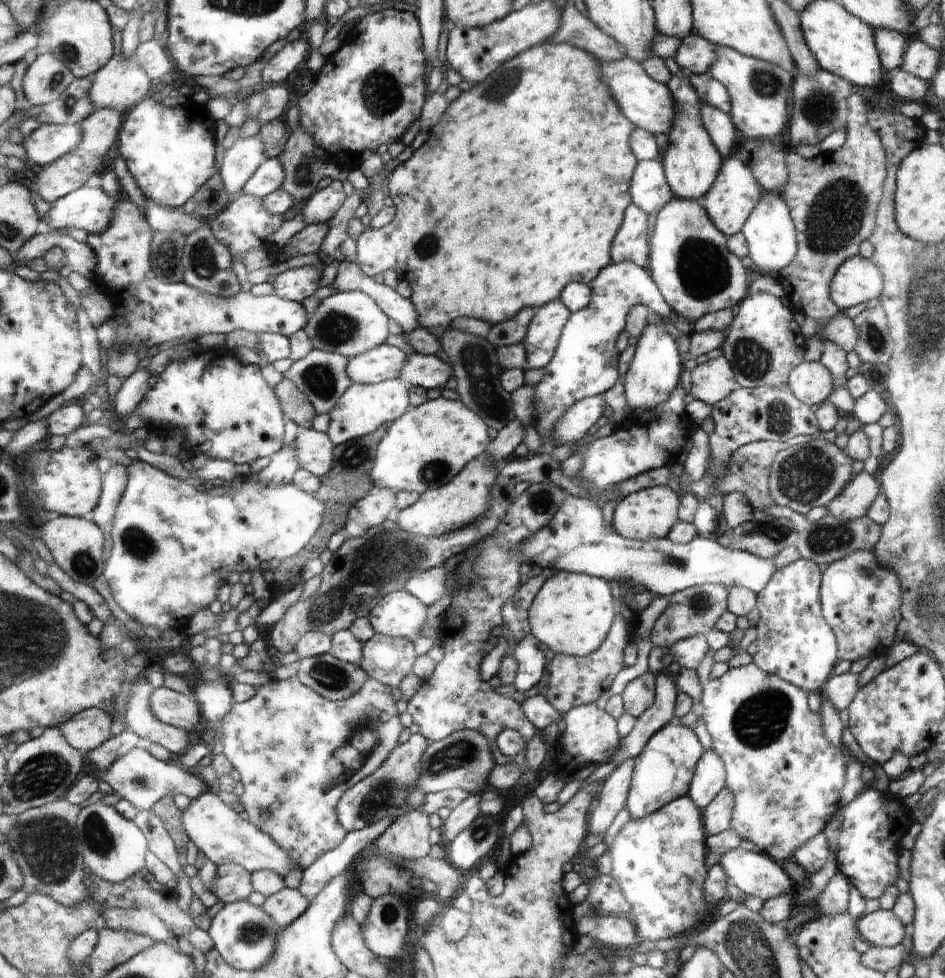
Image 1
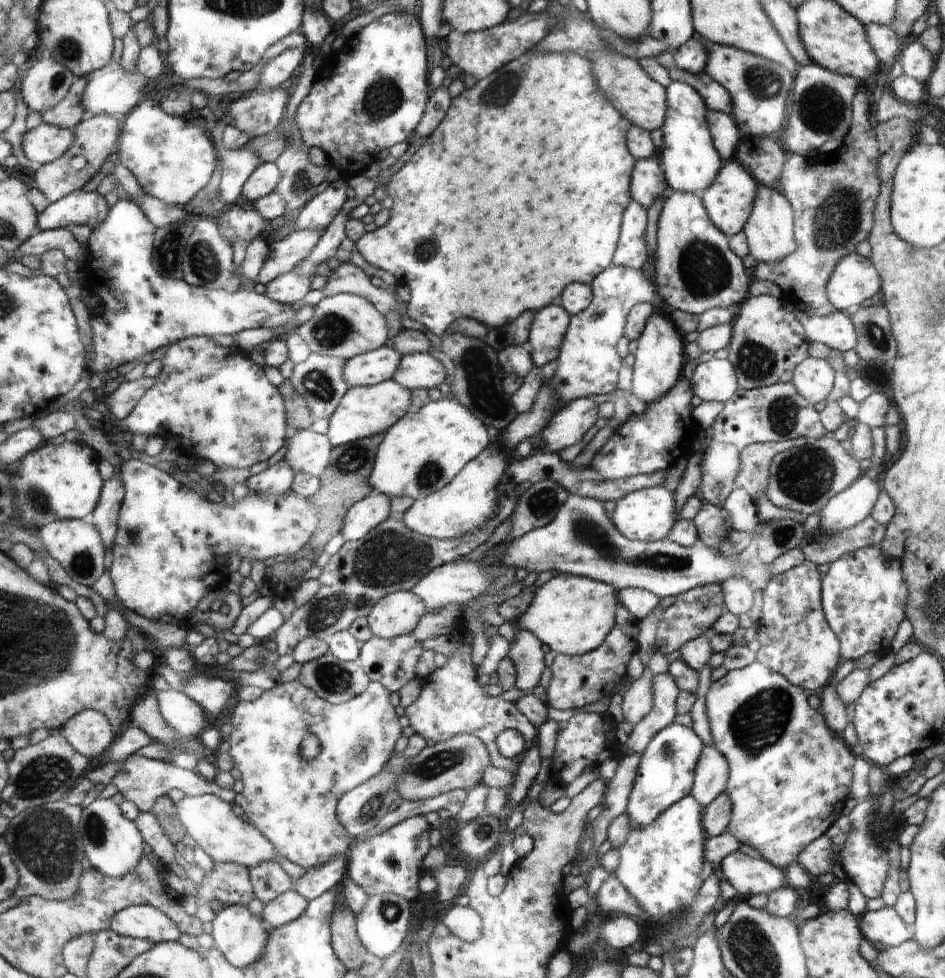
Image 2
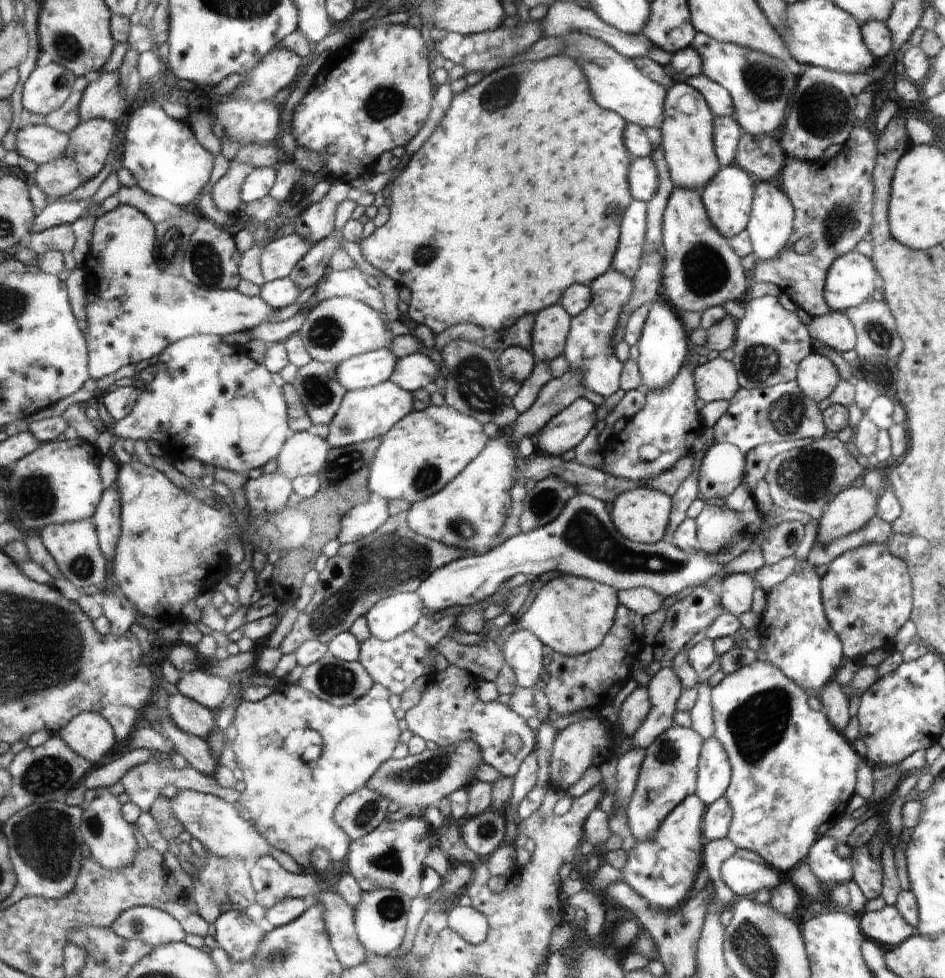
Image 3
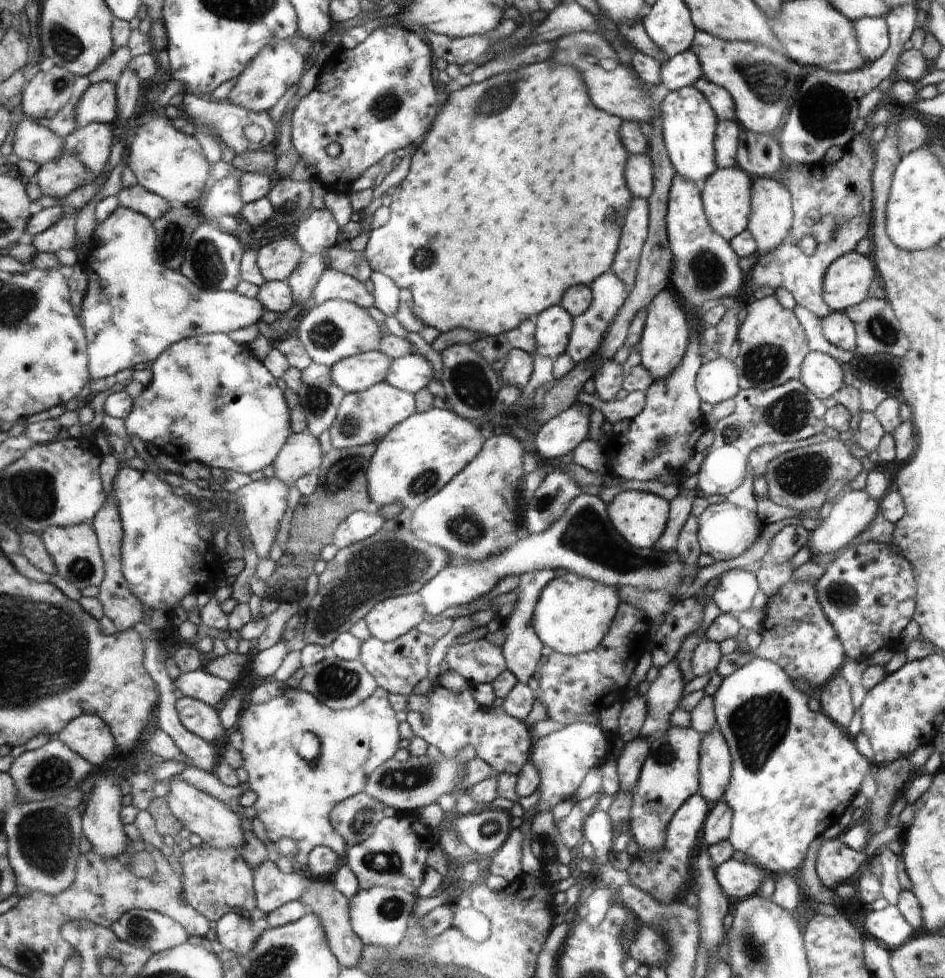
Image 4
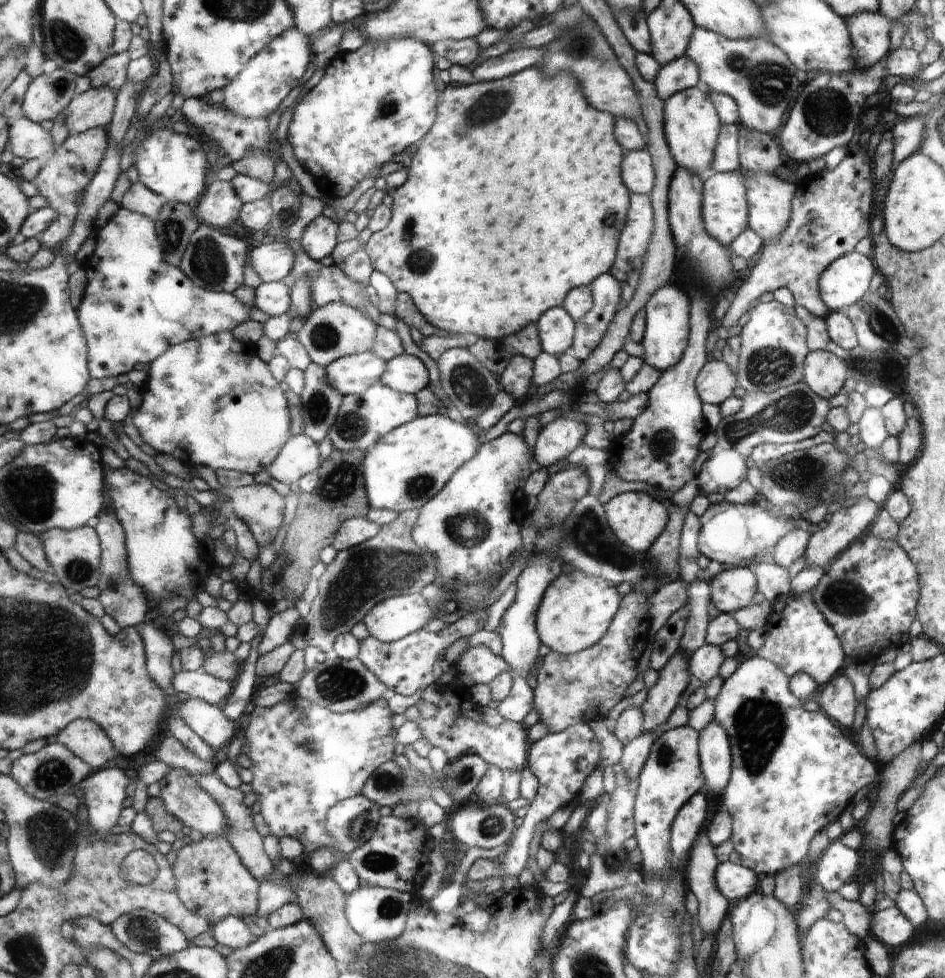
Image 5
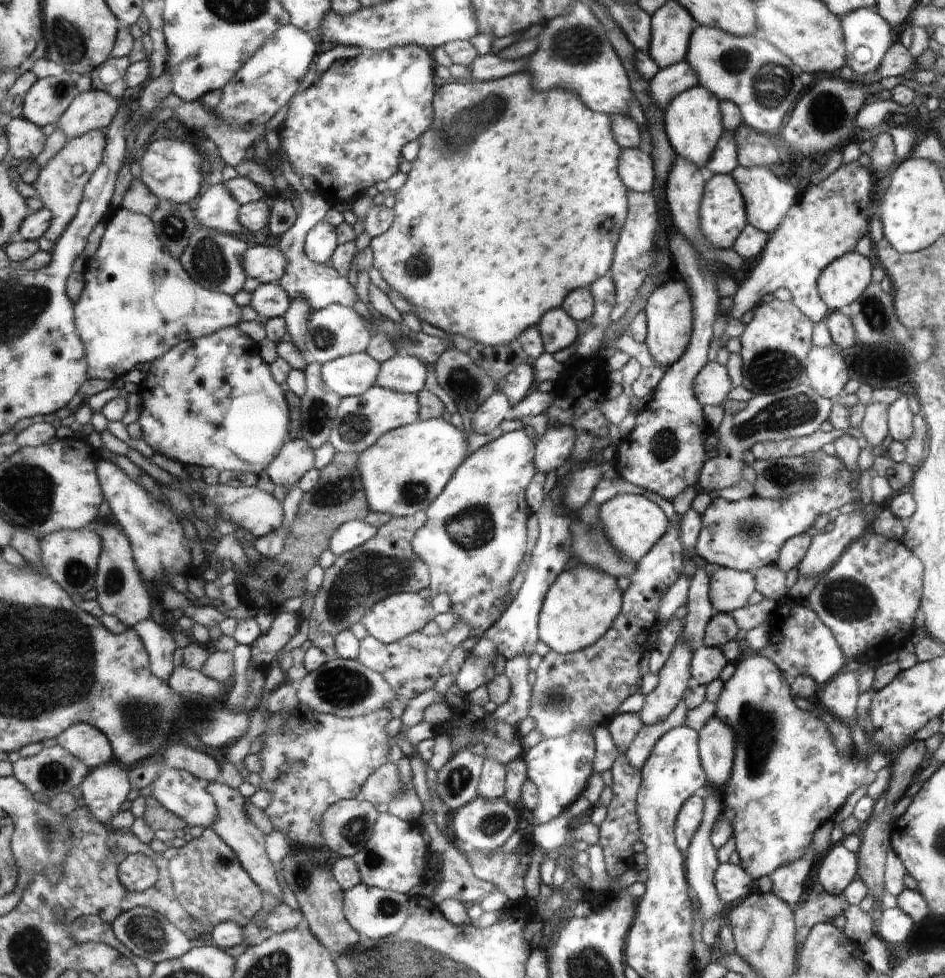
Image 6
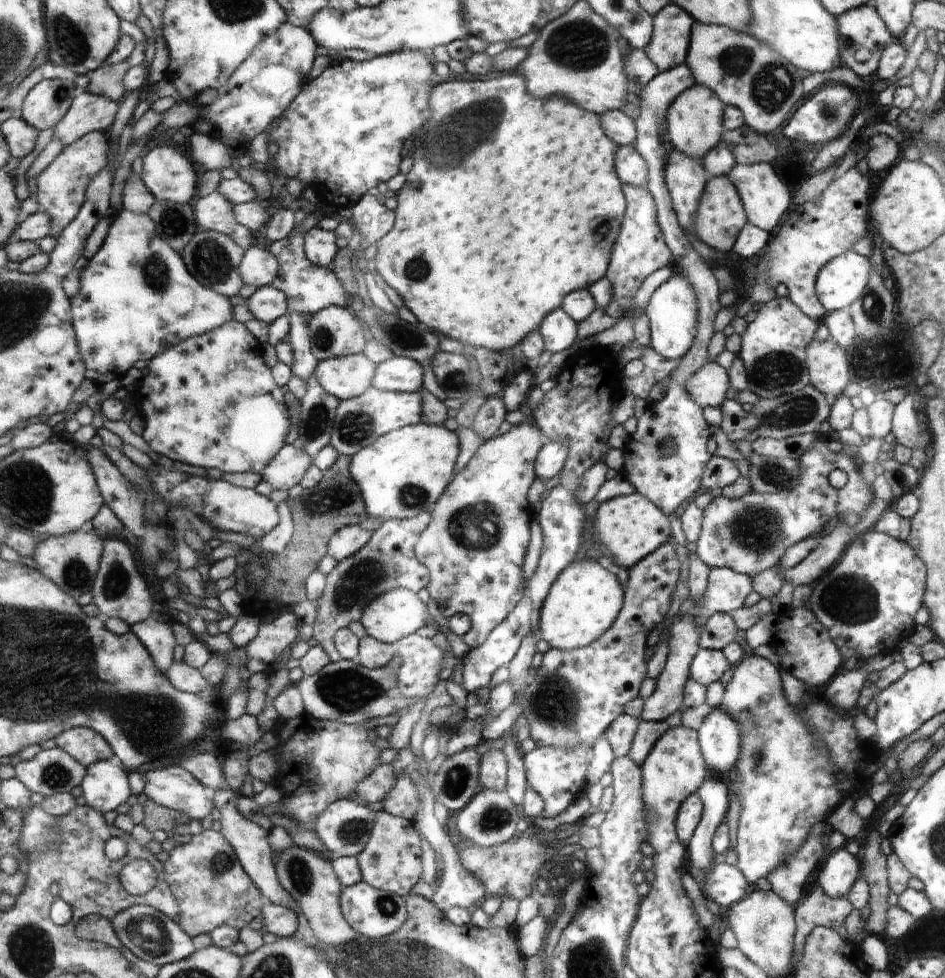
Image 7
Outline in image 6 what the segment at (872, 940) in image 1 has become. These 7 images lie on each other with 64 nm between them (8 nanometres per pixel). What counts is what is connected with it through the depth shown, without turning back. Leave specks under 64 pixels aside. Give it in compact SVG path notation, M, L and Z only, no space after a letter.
M900 907L886 908L881 912L880 920L875 925L875 934L885 943L896 946L905 942L913 926L913 918Z

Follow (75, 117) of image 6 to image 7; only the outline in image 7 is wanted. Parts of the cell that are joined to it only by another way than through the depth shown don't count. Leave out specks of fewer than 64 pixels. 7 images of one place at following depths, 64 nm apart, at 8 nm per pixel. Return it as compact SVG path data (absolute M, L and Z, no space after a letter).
M86 90L76 97L66 118L55 128L54 137L60 138L68 148L92 131L109 133L120 109L121 103Z

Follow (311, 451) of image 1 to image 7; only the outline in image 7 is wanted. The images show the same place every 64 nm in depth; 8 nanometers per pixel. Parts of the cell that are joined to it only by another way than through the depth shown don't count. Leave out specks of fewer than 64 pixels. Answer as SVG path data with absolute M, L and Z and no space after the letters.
M297 443L288 445L277 453L262 474L266 482L275 490L290 490L305 478L312 459Z

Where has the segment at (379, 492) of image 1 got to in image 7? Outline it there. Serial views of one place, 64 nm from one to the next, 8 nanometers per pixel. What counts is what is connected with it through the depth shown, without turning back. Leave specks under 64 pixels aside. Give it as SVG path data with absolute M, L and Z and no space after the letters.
M360 525L345 526L337 530L328 544L328 556L336 562L344 562L346 558L353 557L360 549L364 549L372 540L373 532Z

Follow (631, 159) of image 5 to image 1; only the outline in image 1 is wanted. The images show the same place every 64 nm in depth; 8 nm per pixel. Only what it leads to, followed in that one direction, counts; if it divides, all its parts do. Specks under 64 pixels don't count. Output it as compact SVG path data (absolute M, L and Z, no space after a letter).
M659 158L639 161L630 181L629 193L631 202L641 207L648 216L668 204L674 194Z

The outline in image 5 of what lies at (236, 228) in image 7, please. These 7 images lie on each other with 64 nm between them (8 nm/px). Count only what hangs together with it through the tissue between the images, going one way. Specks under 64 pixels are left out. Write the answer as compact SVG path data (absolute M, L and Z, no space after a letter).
M211 181L205 196L197 203L203 223L231 232L231 224L241 224L241 210L245 202L240 198L233 181Z

